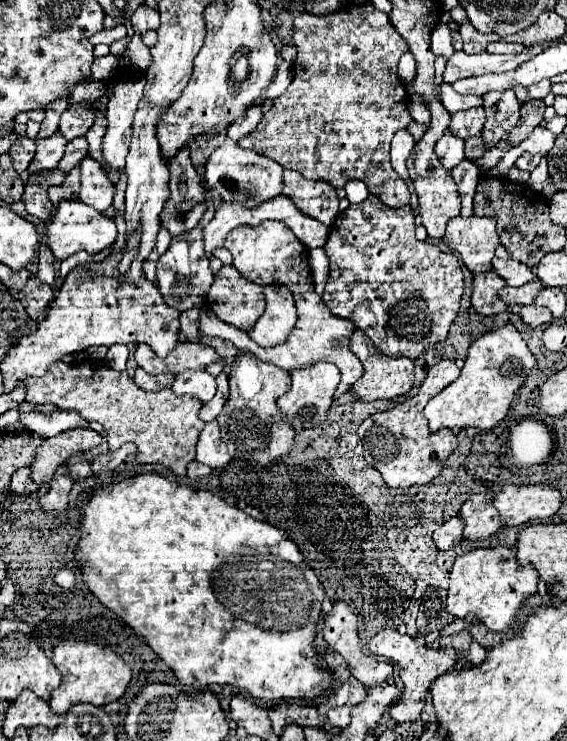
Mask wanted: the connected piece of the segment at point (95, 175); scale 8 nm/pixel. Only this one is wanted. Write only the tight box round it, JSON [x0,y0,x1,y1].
[80,156,114,212]

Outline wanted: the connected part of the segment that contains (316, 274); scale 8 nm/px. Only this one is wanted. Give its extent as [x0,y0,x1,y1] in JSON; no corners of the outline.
[310,248,330,294]

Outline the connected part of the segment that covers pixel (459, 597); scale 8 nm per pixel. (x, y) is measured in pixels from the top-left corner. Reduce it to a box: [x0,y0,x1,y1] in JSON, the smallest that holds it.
[446,548,536,632]

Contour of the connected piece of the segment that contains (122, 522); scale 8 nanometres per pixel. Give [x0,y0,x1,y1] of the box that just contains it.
[78,474,332,700]

